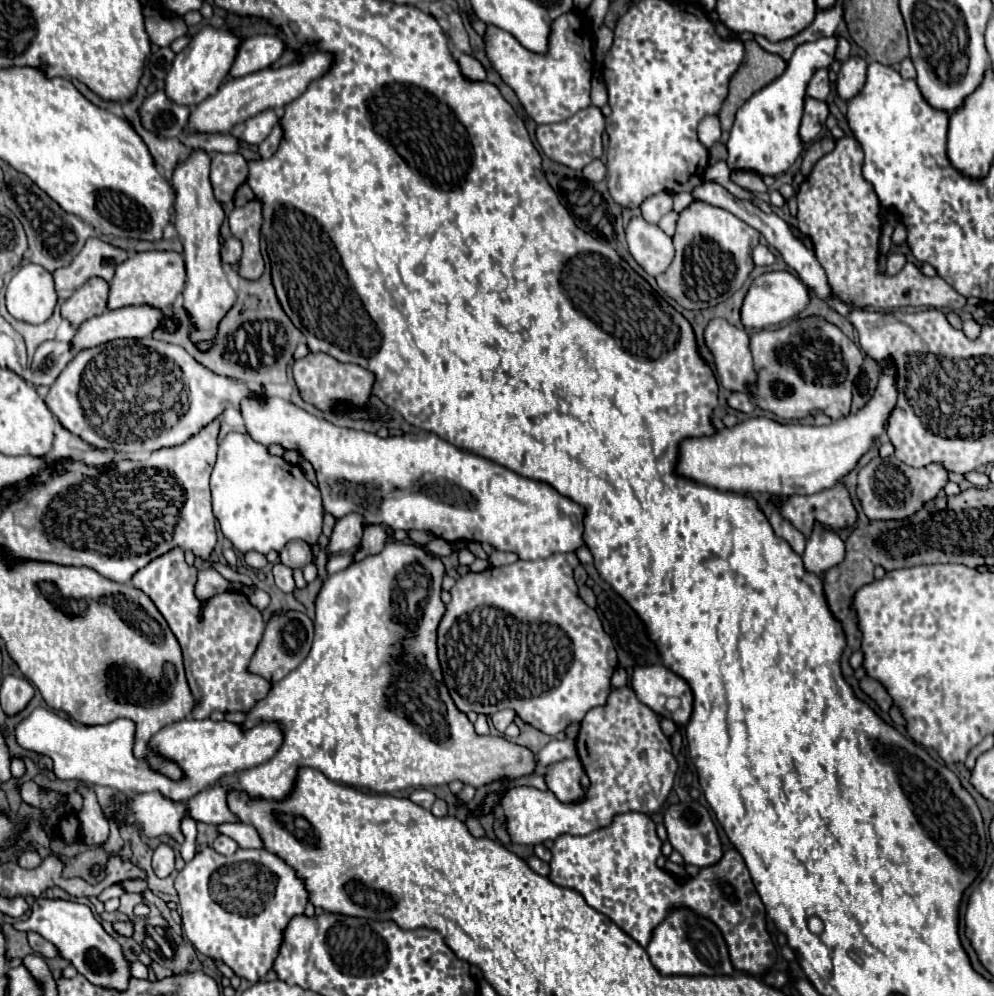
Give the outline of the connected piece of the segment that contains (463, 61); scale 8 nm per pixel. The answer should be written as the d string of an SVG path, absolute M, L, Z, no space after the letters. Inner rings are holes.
M461 52L459 58L457 58L457 62L459 62L461 72L463 72L469 80L485 80L485 78L487 78L487 72L485 72L483 64L481 64L475 56Z

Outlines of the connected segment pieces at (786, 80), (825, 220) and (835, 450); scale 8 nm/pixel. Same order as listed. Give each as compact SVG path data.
M819 38L815 42L801 44L791 60L787 62L787 70L755 92L735 116L735 124L731 128L731 136L727 140L727 166L731 170L749 170L761 176L777 176L789 170L789 166L799 158L803 152L799 124L803 116L803 102L805 102L805 88L817 68L827 68L835 58L837 38Z
M853 136L837 140L835 150L825 154L797 192L797 222L813 246L815 256L827 272L829 284L837 296L853 302L859 308L873 306L891 311L903 306L933 306L959 312L965 306L965 296L955 292L943 278L923 276L915 264L907 262L897 276L877 272L879 256L879 200L869 182L861 176L863 152Z
M887 364L875 396L857 414L849 414L831 426L779 424L769 418L749 418L733 428L717 430L713 436L685 438L679 444L675 472L683 478L693 478L697 484L737 494L815 494L831 488L855 468L857 460L885 430L887 414L893 410L895 400L895 372Z

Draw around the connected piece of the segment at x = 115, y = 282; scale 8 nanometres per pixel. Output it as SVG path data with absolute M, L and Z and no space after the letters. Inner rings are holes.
M173 250L135 252L123 264L117 266L117 272L113 280L109 282L109 286L111 286L109 302L107 302L109 310L123 308L123 306L137 306L137 304L149 304L149 306L165 310L183 292L183 286L185 286L183 256Z

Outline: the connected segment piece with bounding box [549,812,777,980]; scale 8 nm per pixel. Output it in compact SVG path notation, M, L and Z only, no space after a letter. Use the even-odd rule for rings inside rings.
M623 812L623 814L613 816L609 826L599 828L591 834L559 836L551 848L551 854L553 854L553 858L549 862L549 868L551 868L549 880L557 886L577 890L591 908L595 908L597 912L601 912L609 920L613 920L625 934L629 934L643 948L649 944L649 940L653 936L653 928L657 928L657 924L661 924L661 920L665 920L665 916L669 916L669 908L677 908L677 904L681 904L681 908L693 908L693 912L701 912L701 916L709 916L709 920L713 920L713 924L717 924L717 928L721 928L721 934L725 936L725 942L729 948L731 964L737 972L745 972L757 980L763 980L767 976L767 972L773 968L777 952L775 952L775 946L767 932L765 906L751 882L745 860L741 858L741 854L737 850L727 850L719 862L703 868L695 878L691 878L691 876L677 878L655 864L661 854L661 840L657 838L655 822L647 814L641 814L641 812ZM727 884L733 888L731 894L725 894L725 890L723 890Z

